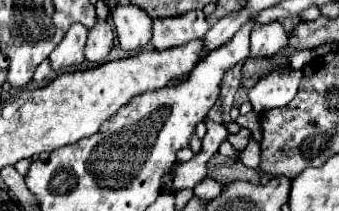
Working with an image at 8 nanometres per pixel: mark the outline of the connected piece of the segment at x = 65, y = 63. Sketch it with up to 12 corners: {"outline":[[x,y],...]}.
{"outline":[[73,24],[49,56],[53,70],[85,62],[87,28]]}

